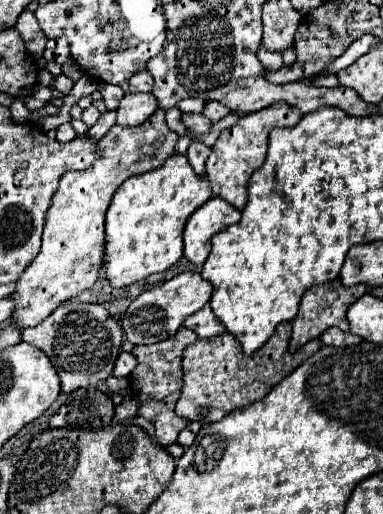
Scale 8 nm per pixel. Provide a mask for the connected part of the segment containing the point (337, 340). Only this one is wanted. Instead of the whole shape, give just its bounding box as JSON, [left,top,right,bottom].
[320,327,360,347]

